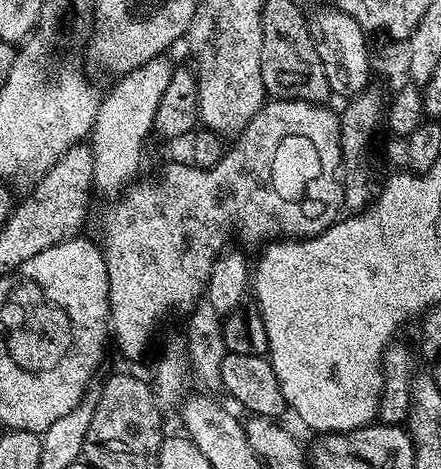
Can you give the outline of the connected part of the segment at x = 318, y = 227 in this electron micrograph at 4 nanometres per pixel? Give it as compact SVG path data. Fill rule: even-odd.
M226 148L221 156L221 162L219 164L219 172L221 171L221 185L212 185L209 180L212 179L214 170L200 169L192 163L186 163L186 165L169 165L162 171L161 177L157 177L154 181L141 181L137 179L132 182L116 198L117 201L113 205L113 210L109 213L109 218L105 221L105 243L103 241L103 252L105 255L105 266L107 267L107 279L109 280L109 316L111 318L111 333L115 338L117 337L117 345L121 348L121 353L125 357L141 357L145 353L145 348L149 345L149 340L153 337L153 332L157 329L157 324L168 315L172 309L186 309L186 311L192 310L194 305L202 300L203 294L206 292L206 285L209 281L209 276L212 273L213 264L223 250L230 244L229 241L229 217L237 216L241 221L257 221L257 229L253 229L249 233L249 237L253 241L257 241L260 237L272 238L274 235L279 235L285 232L289 235L312 235L315 233L322 233L325 229L329 228L330 224L338 220L339 214L342 212L342 203L330 203L326 204L323 201L316 203L315 208L310 214L302 213L300 207L296 205L288 205L288 202L282 202L279 199L273 199L272 197L262 197L260 195L251 195L250 190L247 190L241 186L237 177L237 153L231 148ZM281 220L284 220L286 224L283 226Z

